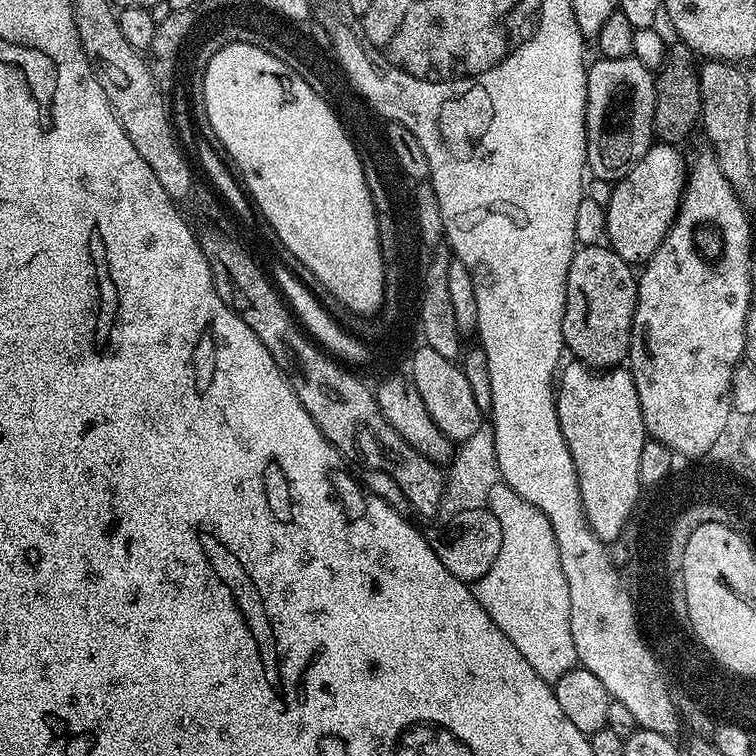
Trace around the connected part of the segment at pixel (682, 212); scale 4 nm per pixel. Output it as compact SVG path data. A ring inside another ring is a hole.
M705 150L696 156L696 161L691 161L686 172L684 195L680 197L680 209L676 211L676 220L670 226L666 238L654 250L654 254L639 269L636 281L636 313L632 319L632 337L628 343L627 367L634 378L634 386L638 390L638 402L642 410L644 431L649 437L662 442L677 457L685 453L711 452L721 443L725 435L724 427L728 424L728 416L733 415L732 410L732 369L745 359L746 353L746 318L750 306L754 302L752 296L752 220L749 209L738 198L738 194L726 182L726 174L722 174L722 166L716 161L711 151Z

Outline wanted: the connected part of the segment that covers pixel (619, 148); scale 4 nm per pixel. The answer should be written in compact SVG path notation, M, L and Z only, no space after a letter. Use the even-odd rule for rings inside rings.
M600 56L587 65L586 168L600 180L615 182L630 174L654 143L654 98L656 77L653 69L642 66L636 56L606 58Z

